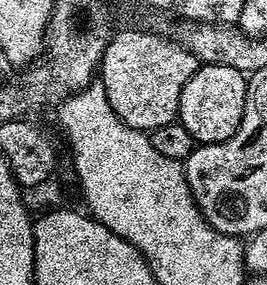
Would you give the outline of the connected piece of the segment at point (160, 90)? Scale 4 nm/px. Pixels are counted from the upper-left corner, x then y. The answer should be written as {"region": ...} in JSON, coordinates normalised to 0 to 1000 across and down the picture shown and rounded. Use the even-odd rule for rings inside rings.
{"region":[[[438,109],[408,140],[367,242],[371,291],[390,298],[412,372],[472,428],[524,463],[566,463],[622,428],[663,418],[674,347],[697,288],[730,260],[742,214],[730,179],[640,154],[554,112]]]}

